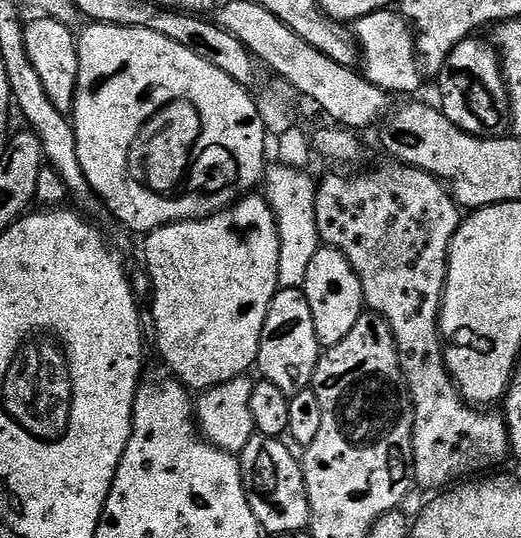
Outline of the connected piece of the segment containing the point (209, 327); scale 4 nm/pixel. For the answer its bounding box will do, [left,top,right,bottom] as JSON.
[145,193,280,393]

